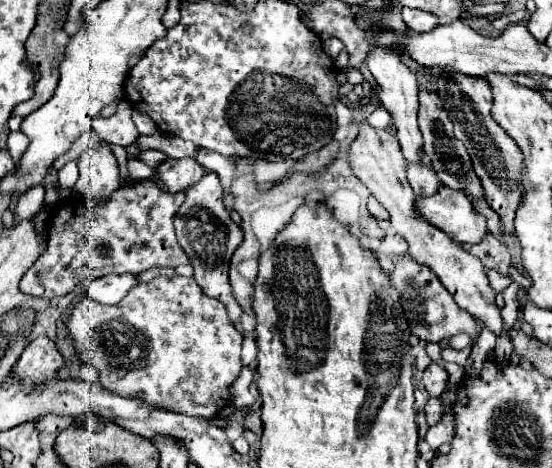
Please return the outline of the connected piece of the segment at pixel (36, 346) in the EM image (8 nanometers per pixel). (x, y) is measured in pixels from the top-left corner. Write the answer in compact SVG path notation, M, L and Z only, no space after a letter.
M42 335L34 339L16 361L16 379L22 379L22 383L38 383L38 379L58 377L62 363L55 341Z

